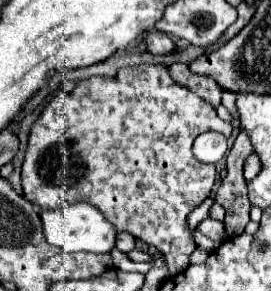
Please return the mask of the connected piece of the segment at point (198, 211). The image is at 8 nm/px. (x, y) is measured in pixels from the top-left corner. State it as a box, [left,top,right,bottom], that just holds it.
[188,200,212,230]

